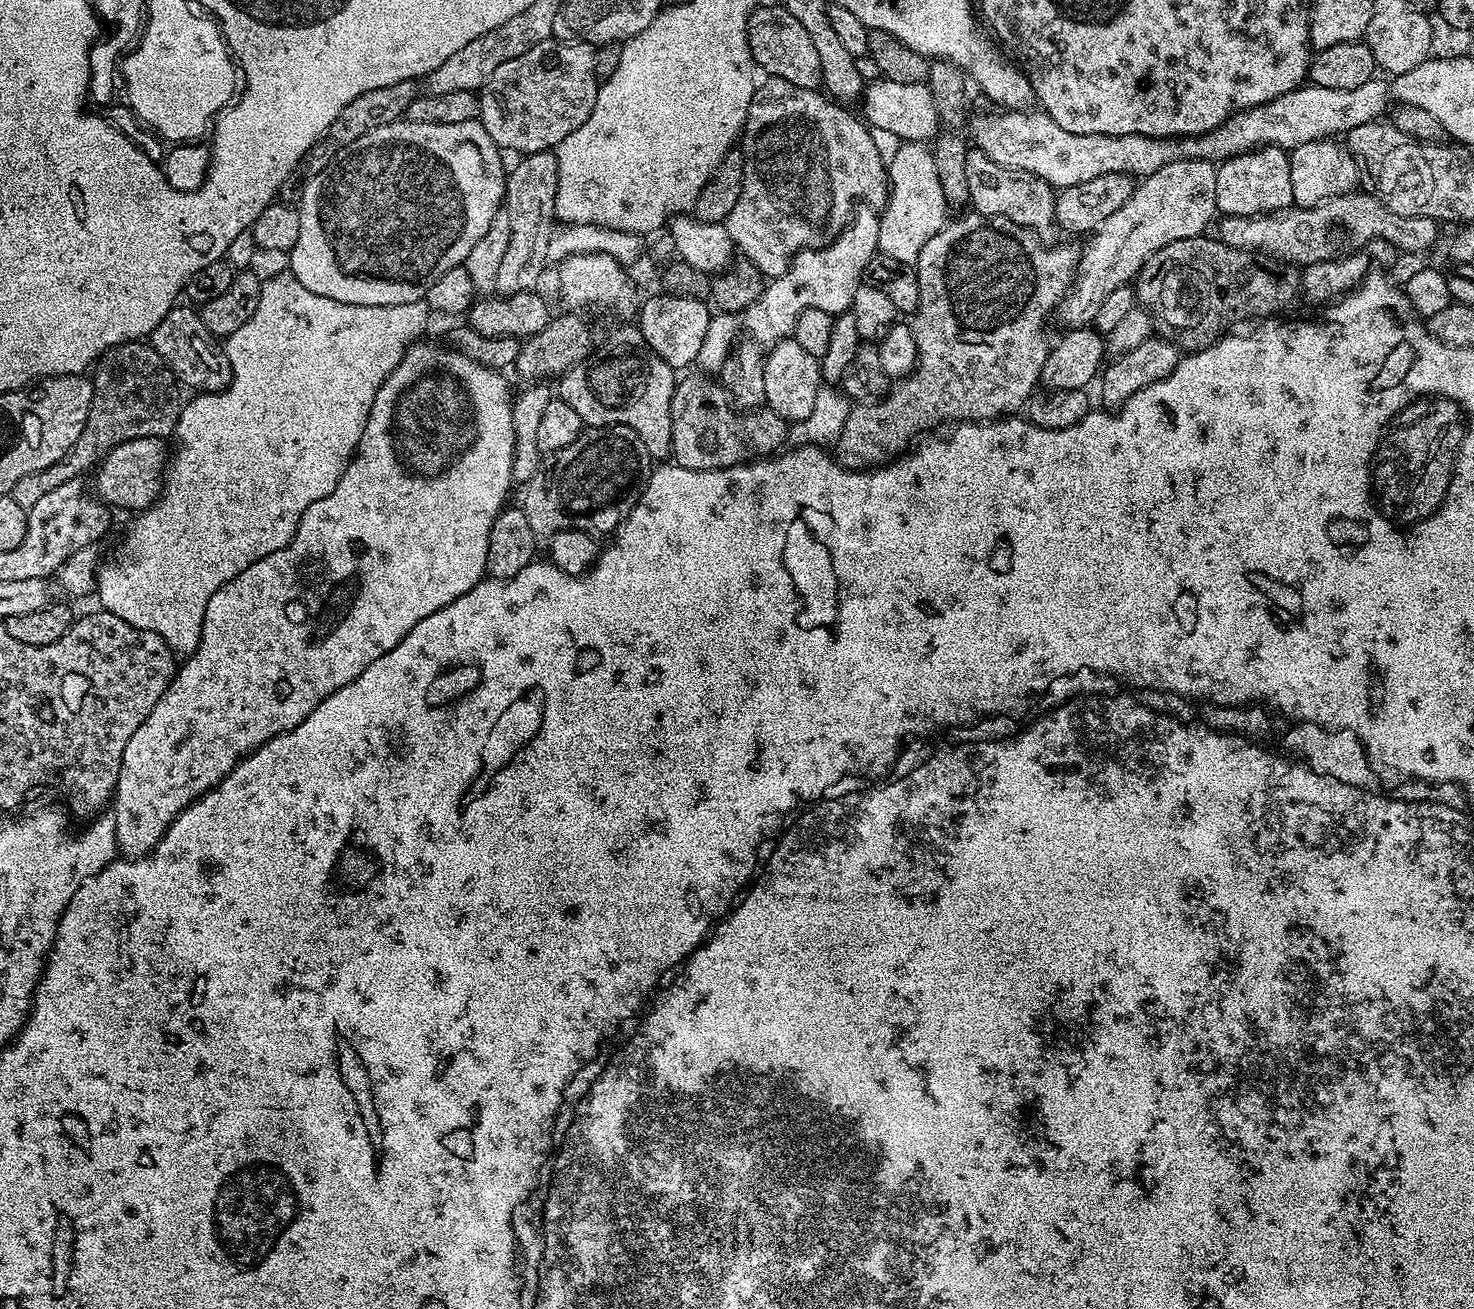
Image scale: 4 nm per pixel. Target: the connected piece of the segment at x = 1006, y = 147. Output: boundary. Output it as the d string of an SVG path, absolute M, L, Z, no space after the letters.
M1373 78L1370 82L1366 82L1366 86L1358 86L1358 90L1330 90L1329 88L1323 88L1314 83L1309 83L1307 86L1301 86L1296 88L1295 91L1290 94L1284 94L1278 98L1274 98L1270 102L1266 102L1262 106L1257 108L1247 108L1244 112L1239 112L1237 116L1232 116L1222 126L1218 126L1212 132L1207 132L1201 136L1181 136L1179 138L1165 138L1162 136L1103 136L1102 134L1070 134L1070 130L1062 130L1062 126L1058 126L1058 122L1054 122L1054 118L1050 118L1042 110L1000 110L997 116L980 116L976 120L976 125L973 126L972 132L976 135L975 147L979 151L983 152L985 156L989 156L994 162L998 162L1004 168L1014 168L1018 172L1028 172L1031 176L1037 176L1042 178L1046 183L1051 184L1053 188L1061 190L1087 182L1092 178L1097 178L1098 175L1104 174L1118 174L1121 172L1124 175L1131 176L1133 178L1143 178L1154 174L1154 170L1162 170L1164 164L1170 162L1178 162L1179 160L1210 160L1213 162L1219 162L1222 160L1228 160L1232 156L1237 156L1243 152L1250 152L1253 148L1262 148L1265 146L1271 146L1274 148L1283 148L1285 150L1291 150L1302 146L1306 142L1314 142L1315 140L1326 140L1329 138L1340 138L1343 137L1350 130L1354 130L1356 126L1366 126L1367 124L1375 124L1381 119L1380 116L1384 112L1384 84L1380 81L1380 78Z

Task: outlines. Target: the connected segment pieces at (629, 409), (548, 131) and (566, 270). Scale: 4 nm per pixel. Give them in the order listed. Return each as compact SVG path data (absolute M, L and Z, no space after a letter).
M632 326L632 328L622 329L617 336L610 337L601 348L599 345L585 360L578 362L574 367L568 369L563 376L559 377L558 384L560 384L560 392L558 388L558 396L559 399L565 400L578 413L578 418L582 418L584 425L589 428L605 428L611 424L630 426L630 430L634 430L634 434L638 434L638 438L642 438L642 442L646 442L646 450L652 455L653 461L664 462L672 455L672 399L674 398L674 390L676 389L677 383L678 376L674 369L644 341L644 335L640 333L639 327Z
M551 39L538 42L534 50L526 50L518 58L510 58L510 62L502 62L494 74L479 89L480 124L494 138L494 142L505 153L518 152L527 154L534 152L550 152L562 143L586 118L590 118L590 110L594 110L598 77L594 70L596 48L583 42L565 42Z
M578 253L559 261L556 272L556 284L560 287L560 296L564 299L564 308L568 310L584 310L580 308L605 308L616 316L635 317L638 312L636 288L628 277L629 269L610 254Z

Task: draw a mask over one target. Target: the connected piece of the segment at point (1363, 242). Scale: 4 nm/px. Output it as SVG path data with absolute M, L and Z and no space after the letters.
M1363 190L1330 198L1313 208L1291 207L1266 216L1225 216L1218 220L1218 239L1243 252L1258 252L1273 260L1307 266L1319 260L1338 260L1350 256L1374 240L1384 240L1400 252L1427 253L1436 240L1437 221L1428 216L1394 214L1381 200Z

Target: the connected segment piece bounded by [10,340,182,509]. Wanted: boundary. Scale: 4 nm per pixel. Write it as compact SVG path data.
M127 340L125 344L116 344L95 361L95 368L96 373L91 373L90 376L94 398L90 402L86 426L82 434L78 434L78 442L74 442L74 446L70 446L68 453L62 460L54 462L54 466L46 466L46 470L38 470L38 474L26 474L26 478L22 478L18 486L14 486L10 495L14 498L14 502L18 502L18 506L32 508L45 494L50 494L50 490L58 490L58 486L66 486L66 482L83 477L85 475L83 472L88 467L89 471L103 460L111 448L122 442L151 436L168 438L175 433L182 407L182 399L180 400L182 388L174 373L166 366L166 362L162 362L160 355L152 349L151 343Z

